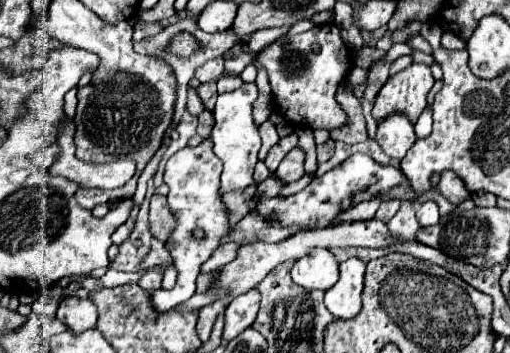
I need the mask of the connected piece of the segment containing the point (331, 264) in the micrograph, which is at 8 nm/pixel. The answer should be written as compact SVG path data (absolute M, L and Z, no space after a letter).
M313 249L295 261L291 277L305 289L327 291L339 279L339 263L327 249Z

